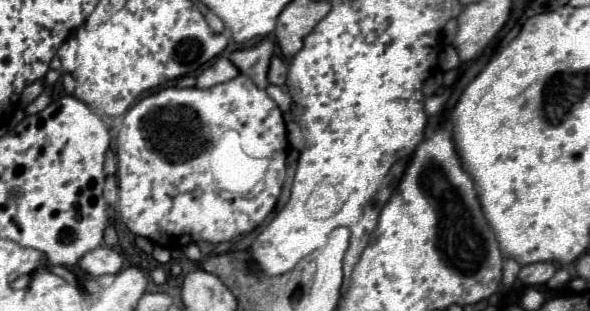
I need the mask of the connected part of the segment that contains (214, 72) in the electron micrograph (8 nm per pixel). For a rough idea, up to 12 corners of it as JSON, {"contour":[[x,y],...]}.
{"contour":[[219,57],[197,77],[197,89],[231,81],[235,65]]}

